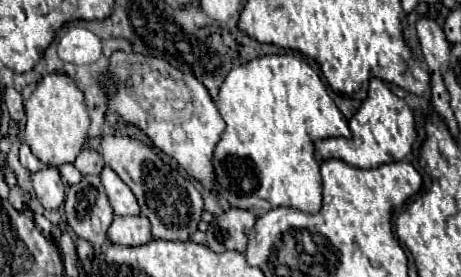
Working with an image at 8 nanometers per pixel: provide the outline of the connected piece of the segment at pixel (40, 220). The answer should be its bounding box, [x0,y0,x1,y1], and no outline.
[33,213,58,245]

